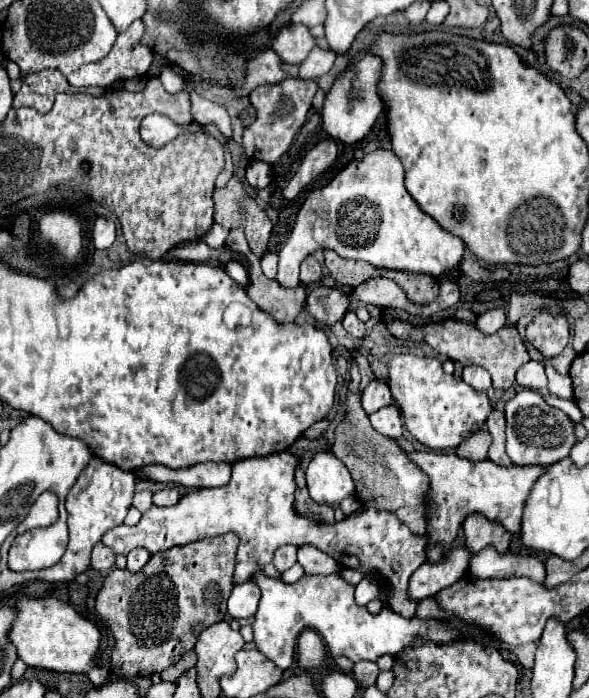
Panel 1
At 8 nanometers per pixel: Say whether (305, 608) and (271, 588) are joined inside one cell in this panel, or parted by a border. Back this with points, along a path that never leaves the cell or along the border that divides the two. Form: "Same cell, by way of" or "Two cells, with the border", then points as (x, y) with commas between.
Same cell, by way of (288, 598)

